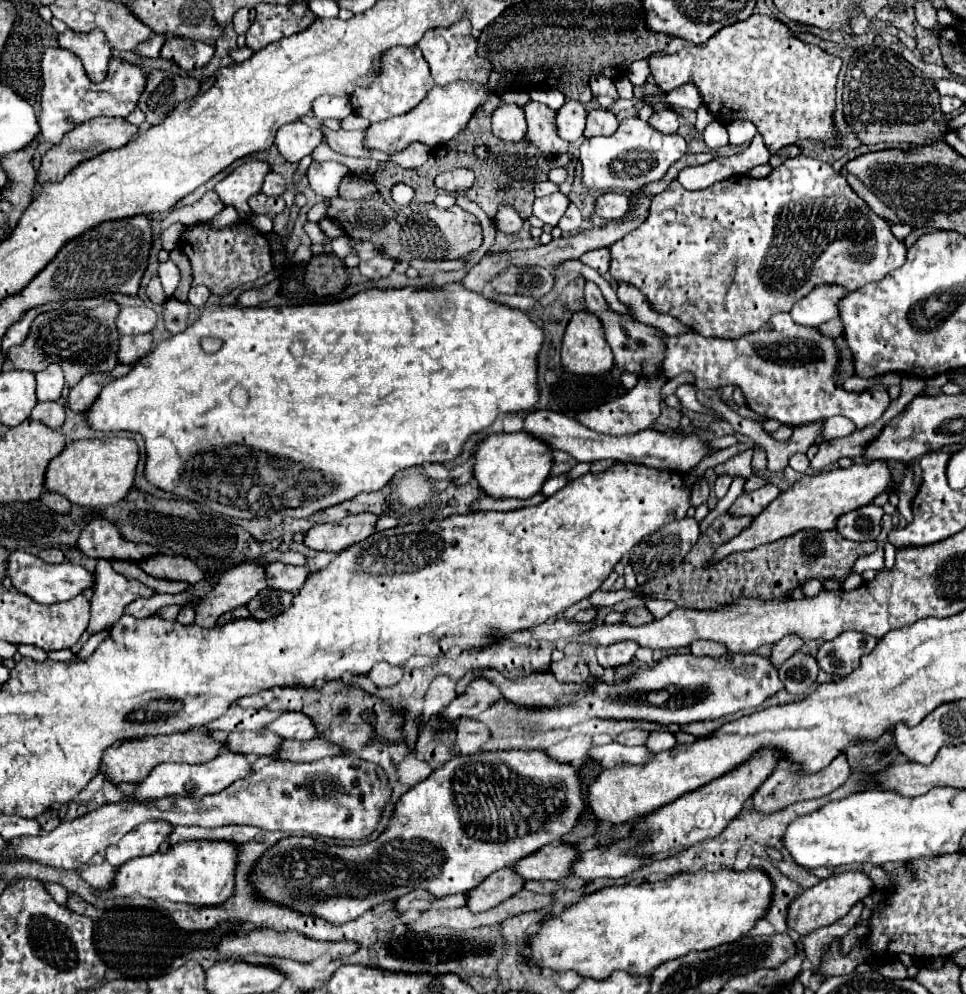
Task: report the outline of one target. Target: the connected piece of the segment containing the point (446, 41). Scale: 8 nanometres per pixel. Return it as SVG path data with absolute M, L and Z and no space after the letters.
M461 18L451 28L431 28L423 34L423 38L417 44L423 52L423 58L427 60L431 68L431 76L437 86L447 86L455 80L479 80L487 82L491 74L491 62L477 56L477 38L471 36L471 22L467 18Z

